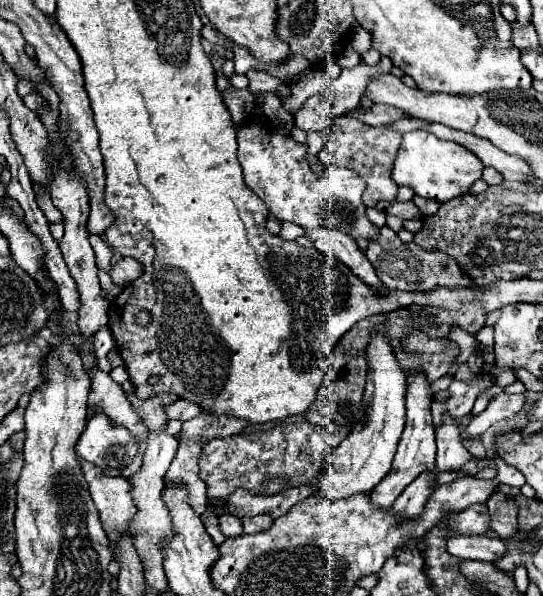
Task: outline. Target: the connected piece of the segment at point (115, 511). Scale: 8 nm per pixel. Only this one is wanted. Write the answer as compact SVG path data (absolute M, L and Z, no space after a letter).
M83 460L81 466L89 484L91 498L109 536L109 550L113 554L119 554L119 538L135 540L135 536L131 534L131 518L135 518L137 506L131 496L131 482L127 482L129 478L123 476L105 476L97 466L91 466Z

